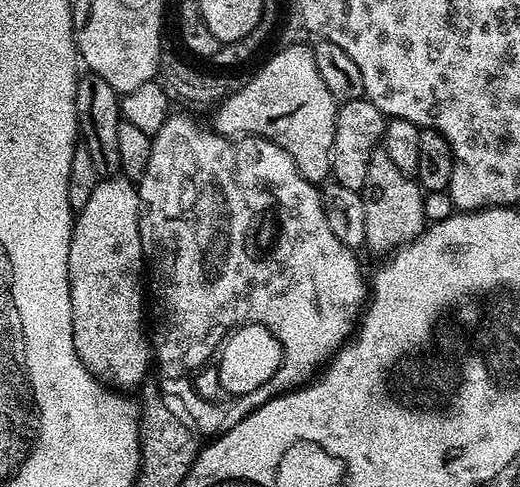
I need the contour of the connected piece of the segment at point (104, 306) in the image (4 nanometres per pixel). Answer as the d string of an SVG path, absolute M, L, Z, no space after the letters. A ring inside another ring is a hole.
M122 174L103 177L98 180L96 188L90 194L89 201L75 217L75 227L71 231L69 241L69 289L71 290L71 304L73 305L73 345L77 349L77 357L85 365L93 377L112 389L138 388L148 378L147 366L153 363L153 347L149 342L149 331L145 326L145 260L143 258L143 246L141 245L141 229L139 228L139 188L130 179L123 178Z

